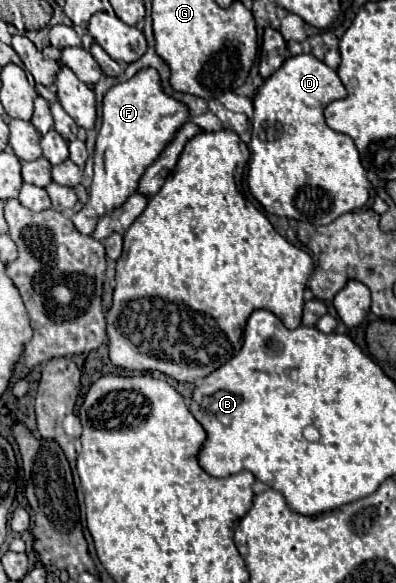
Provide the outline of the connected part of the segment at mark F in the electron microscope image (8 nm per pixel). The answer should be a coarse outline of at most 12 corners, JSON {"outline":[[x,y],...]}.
{"outline":[[154,68],[104,96],[88,202],[92,234],[188,122]]}

